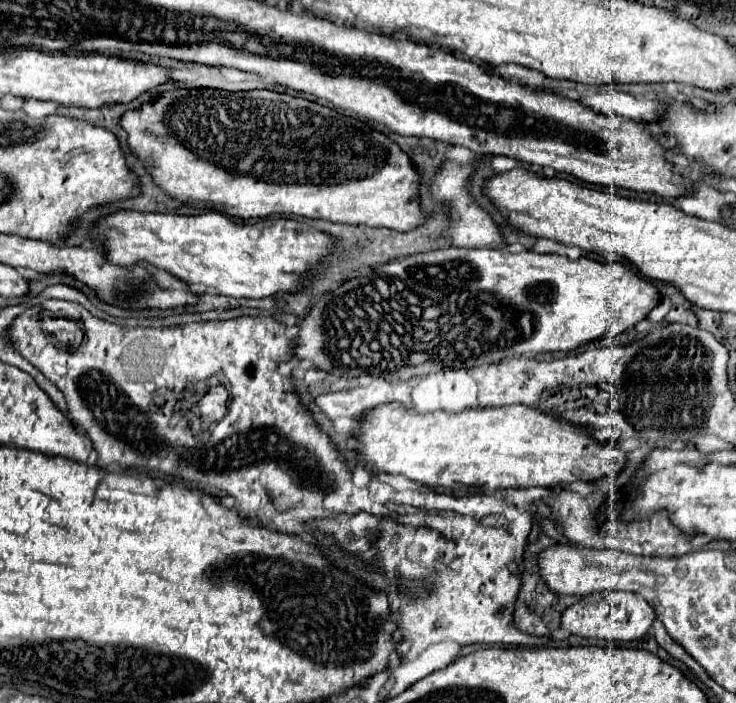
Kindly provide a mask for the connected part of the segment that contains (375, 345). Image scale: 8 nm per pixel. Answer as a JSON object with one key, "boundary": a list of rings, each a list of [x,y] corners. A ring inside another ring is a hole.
{"boundary":[[[447,247],[447,249],[435,249],[427,253],[407,255],[399,257],[395,261],[377,265],[371,269],[371,275],[367,277],[351,277],[349,281],[341,283],[335,291],[321,295],[317,303],[309,309],[309,313],[299,319],[297,327],[299,333],[295,337],[295,351],[293,355],[299,361],[309,361],[313,369],[325,371],[335,375],[335,359],[337,359],[337,377],[361,377],[361,375],[373,375],[373,377],[391,377],[397,381],[407,381],[411,377],[439,373],[439,371],[451,371],[451,369],[473,369],[473,367],[485,367],[497,361],[503,361],[505,357],[519,357],[521,353],[551,353],[551,351],[571,351],[577,349],[583,343],[589,343],[593,339],[603,337],[607,331],[611,331],[611,337],[617,337],[625,329],[633,327],[637,321],[645,319],[647,313],[659,303],[659,291],[651,281],[645,281],[635,271],[631,271],[623,263],[599,263],[587,257],[581,257],[577,261],[571,261],[563,255],[539,255],[533,251],[521,251],[521,253],[509,253],[505,249],[463,249],[463,247]]]}

